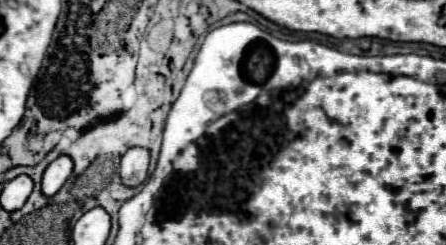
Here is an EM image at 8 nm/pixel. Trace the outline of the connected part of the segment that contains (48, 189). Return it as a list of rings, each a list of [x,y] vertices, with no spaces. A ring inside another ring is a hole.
[[[60,155],[56,157],[44,171],[44,177],[42,177],[42,193],[46,197],[52,197],[58,193],[58,189],[64,185],[64,181],[70,177],[72,173],[72,159],[68,155]]]

